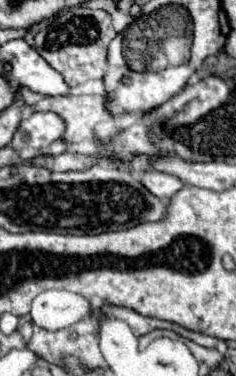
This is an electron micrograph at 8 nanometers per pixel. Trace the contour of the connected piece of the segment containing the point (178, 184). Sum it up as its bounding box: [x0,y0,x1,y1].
[143,170,185,200]

